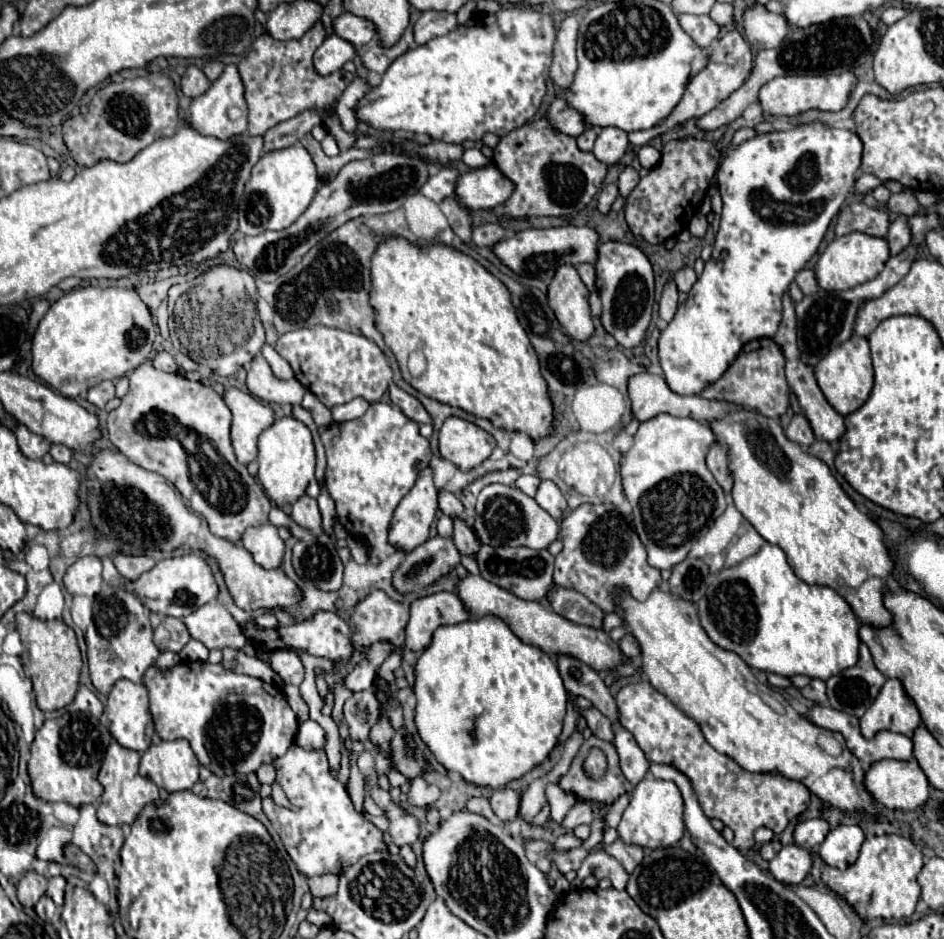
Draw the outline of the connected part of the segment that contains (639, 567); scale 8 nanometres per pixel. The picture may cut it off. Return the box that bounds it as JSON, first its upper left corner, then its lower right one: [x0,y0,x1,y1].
[553,503,661,611]

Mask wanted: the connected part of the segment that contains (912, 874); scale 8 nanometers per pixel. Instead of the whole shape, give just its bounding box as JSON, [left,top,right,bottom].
[821,835,923,919]

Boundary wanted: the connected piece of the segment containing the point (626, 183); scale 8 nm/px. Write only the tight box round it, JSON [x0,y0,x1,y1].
[617,167,639,197]

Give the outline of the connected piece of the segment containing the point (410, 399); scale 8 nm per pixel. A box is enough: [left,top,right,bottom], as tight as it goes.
[389,383,433,425]

